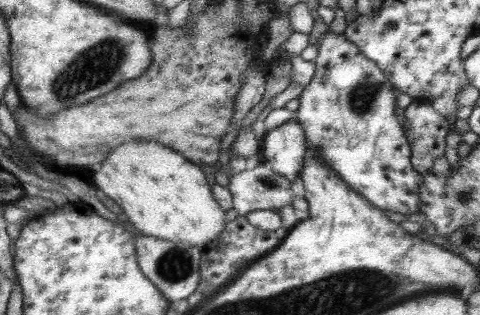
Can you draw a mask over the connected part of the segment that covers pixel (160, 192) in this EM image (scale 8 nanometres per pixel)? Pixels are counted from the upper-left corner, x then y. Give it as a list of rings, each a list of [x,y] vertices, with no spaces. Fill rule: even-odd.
[[[130,141],[116,147],[104,161],[96,168],[92,168],[88,175],[89,184],[100,189],[123,211],[124,219],[143,236],[152,236],[170,243],[185,243],[192,247],[202,248],[216,239],[224,232],[227,222],[225,211],[218,207],[207,185],[203,171],[185,157],[166,149],[154,141]]]

